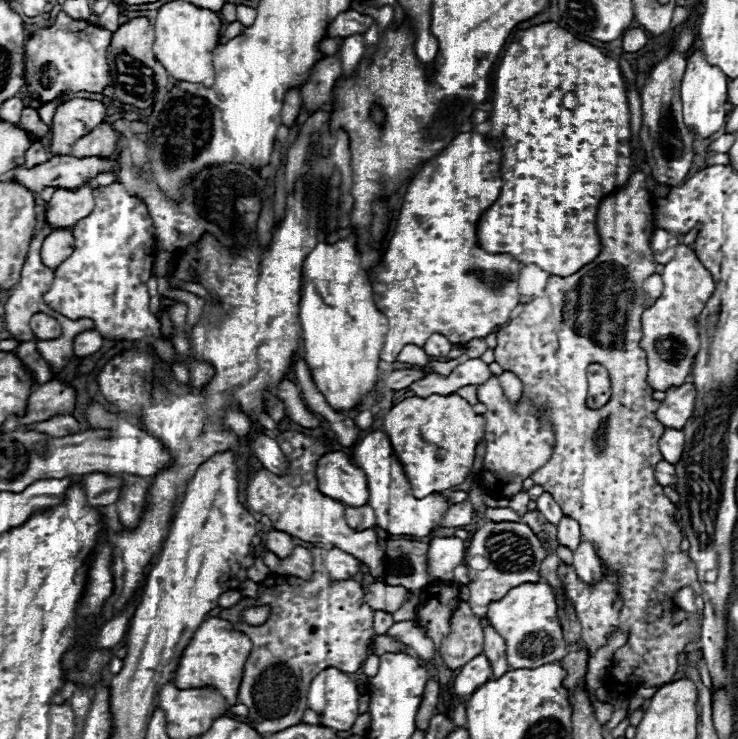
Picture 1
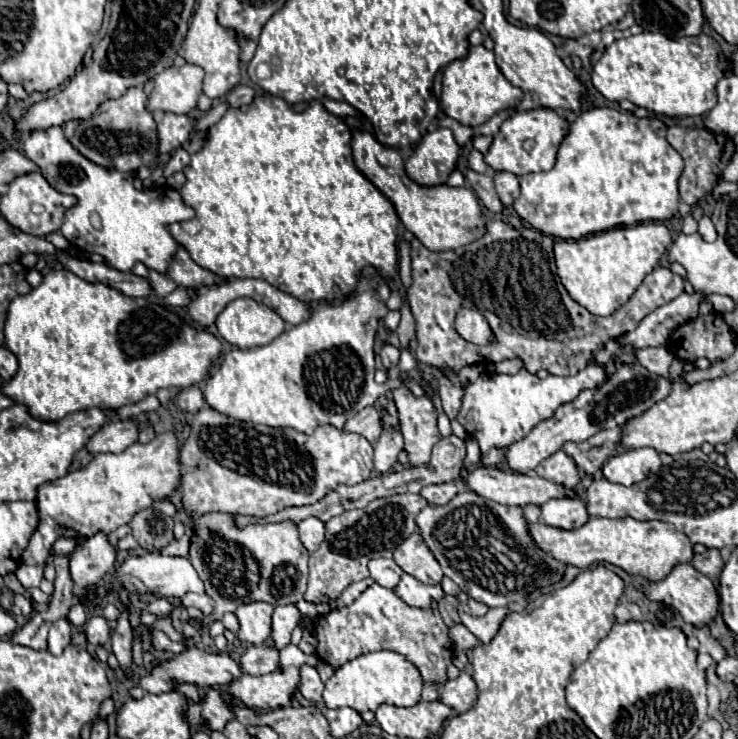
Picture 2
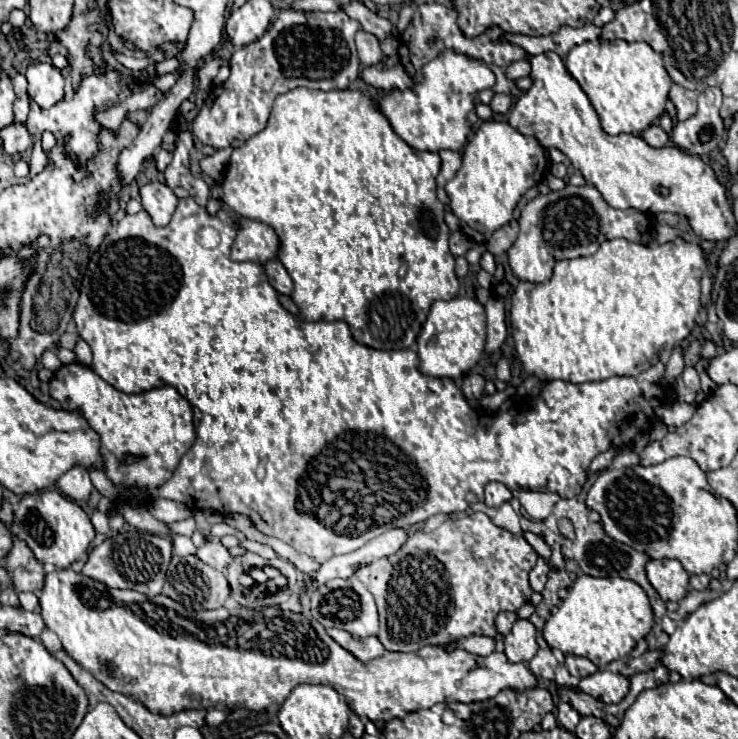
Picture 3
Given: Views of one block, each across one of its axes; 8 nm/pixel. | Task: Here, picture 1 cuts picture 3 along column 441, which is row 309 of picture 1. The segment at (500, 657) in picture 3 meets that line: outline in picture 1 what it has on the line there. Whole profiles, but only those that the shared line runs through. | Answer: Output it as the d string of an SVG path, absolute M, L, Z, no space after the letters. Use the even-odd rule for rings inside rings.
M678 244L674 258L666 264L662 272L664 292L660 298L642 314L642 348L648 356L648 382L654 390L666 392L668 388L678 388L684 384L686 376L692 372L694 358L700 350L698 336L698 316L704 310L708 298L714 292L714 280L710 272L702 266L690 246Z

